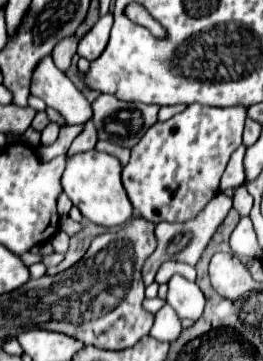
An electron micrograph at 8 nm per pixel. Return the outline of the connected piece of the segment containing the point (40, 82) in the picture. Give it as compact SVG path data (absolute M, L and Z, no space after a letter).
M50 55L42 57L32 71L30 93L44 99L48 107L62 113L68 125L86 123L92 117L92 107L86 97L76 89L66 73L62 73Z

